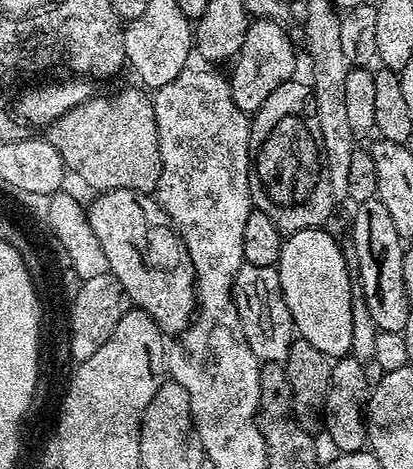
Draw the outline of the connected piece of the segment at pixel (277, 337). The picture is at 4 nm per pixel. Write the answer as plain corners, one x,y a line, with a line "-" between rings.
244,262
235,275
235,305
241,318
241,330
245,330
245,342
249,342
249,350
253,350
255,357
263,364
286,361
297,333
283,297
278,267
253,266

